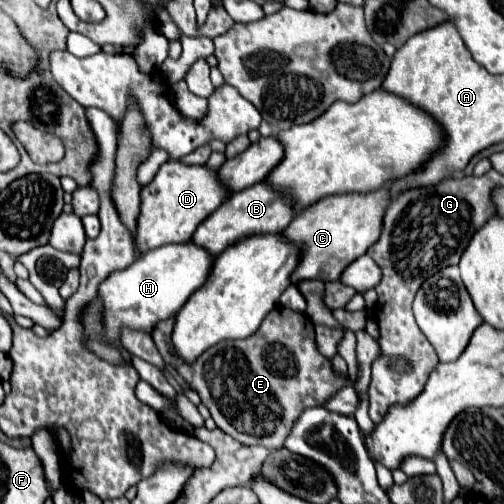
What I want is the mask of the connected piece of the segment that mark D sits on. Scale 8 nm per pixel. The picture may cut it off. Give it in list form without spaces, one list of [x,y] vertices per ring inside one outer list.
[[[170,160],[160,166],[154,180],[142,188],[142,212],[138,216],[136,244],[140,252],[148,252],[166,244],[184,244],[192,238],[198,224],[210,216],[228,196],[230,190],[222,184],[216,170],[208,166],[188,166]]]

